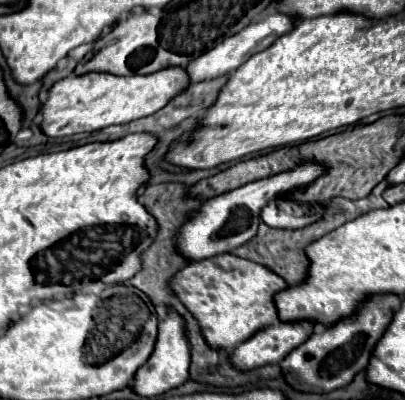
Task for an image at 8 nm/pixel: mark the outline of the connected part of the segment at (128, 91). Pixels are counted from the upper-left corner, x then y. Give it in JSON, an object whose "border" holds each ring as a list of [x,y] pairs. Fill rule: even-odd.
{"border":[[[172,66],[158,70],[154,74],[132,74],[132,76],[116,76],[116,74],[82,74],[70,76],[56,82],[50,90],[50,98],[42,112],[40,128],[46,136],[72,136],[78,132],[94,132],[112,124],[132,122],[144,116],[150,116],[164,108],[180,90],[188,88],[188,76],[184,74],[184,66]]]}

